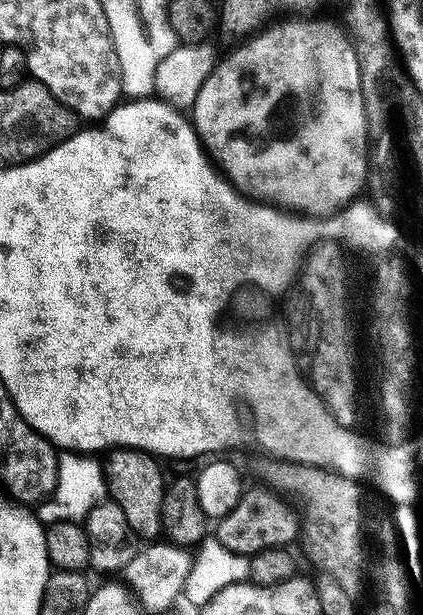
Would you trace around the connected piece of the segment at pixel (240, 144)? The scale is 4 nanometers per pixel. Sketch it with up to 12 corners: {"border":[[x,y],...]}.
{"border":[[284,20],[190,119],[236,192],[330,216],[368,180],[358,54]]}

